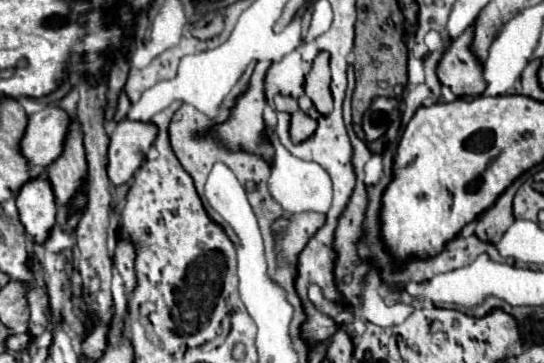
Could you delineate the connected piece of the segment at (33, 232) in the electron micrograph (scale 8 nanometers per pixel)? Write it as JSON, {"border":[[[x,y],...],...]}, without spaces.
{"border":[[[37,175],[27,181],[17,193],[17,209],[25,231],[37,243],[45,243],[57,217],[57,201],[49,179]]]}

